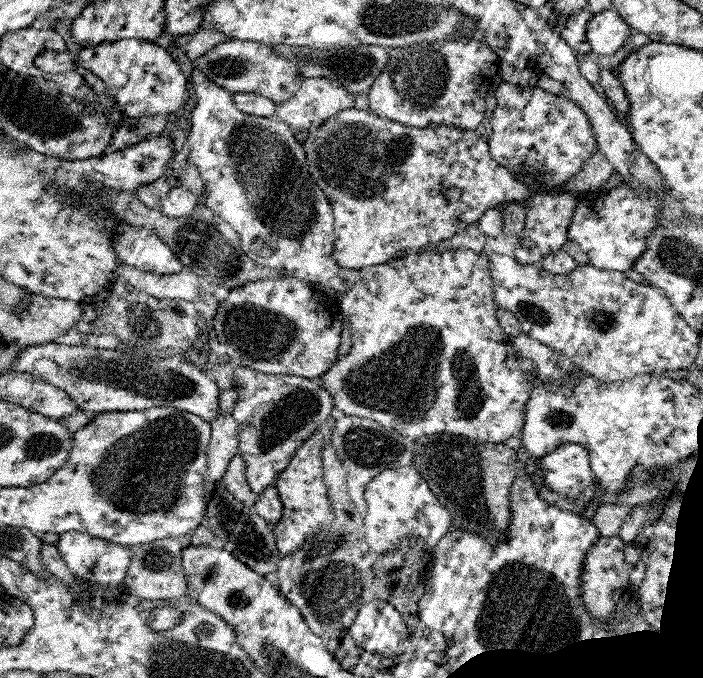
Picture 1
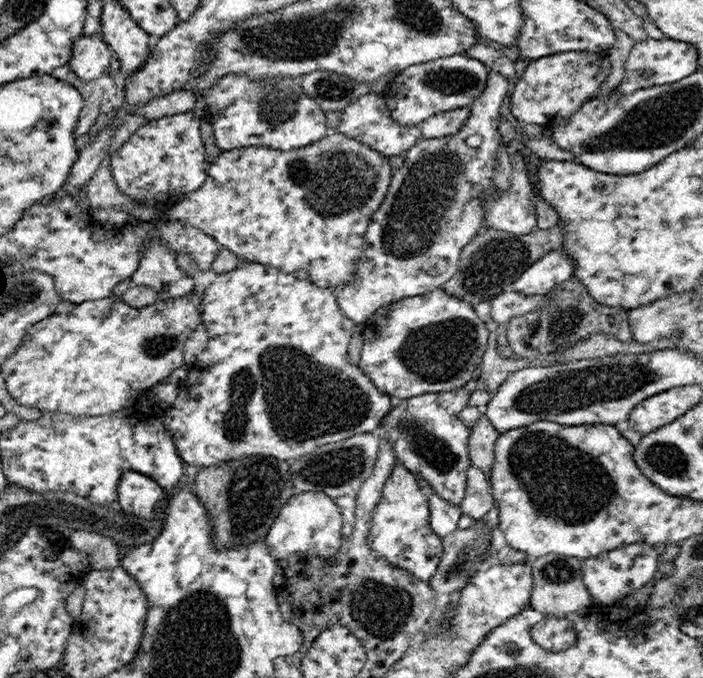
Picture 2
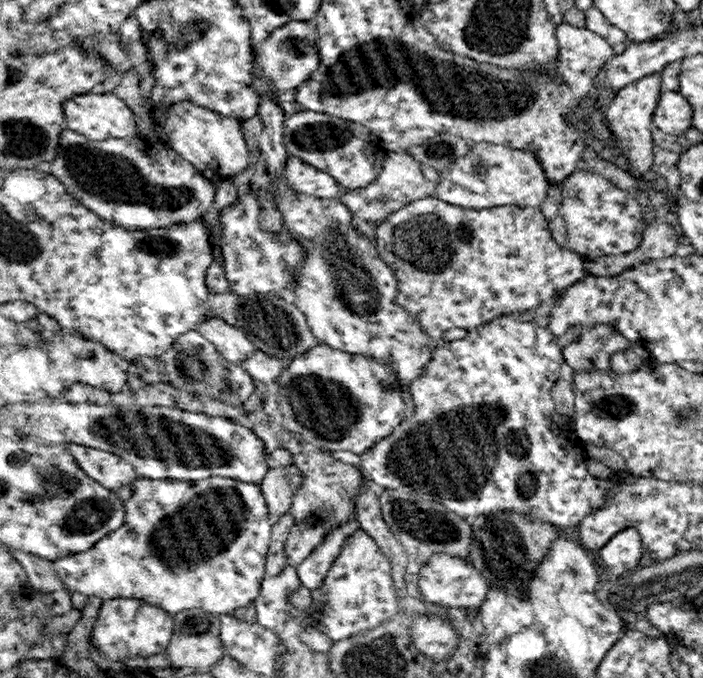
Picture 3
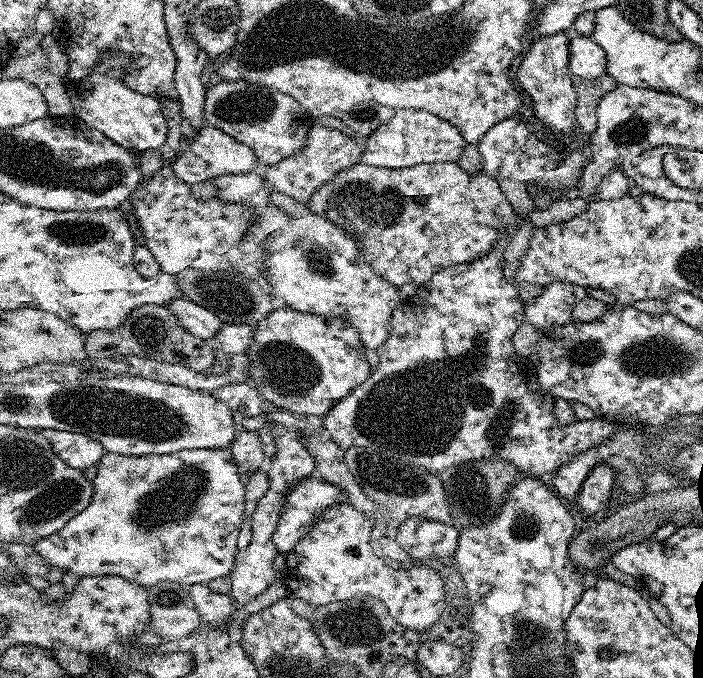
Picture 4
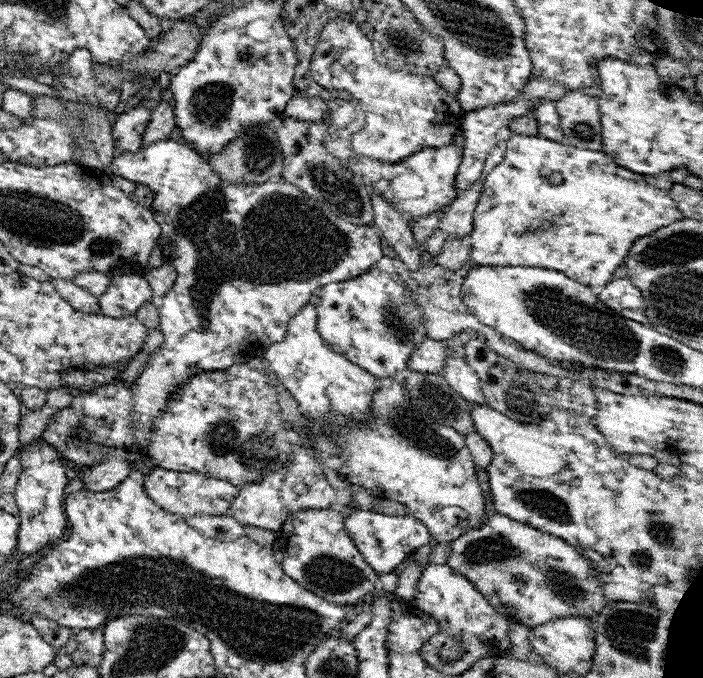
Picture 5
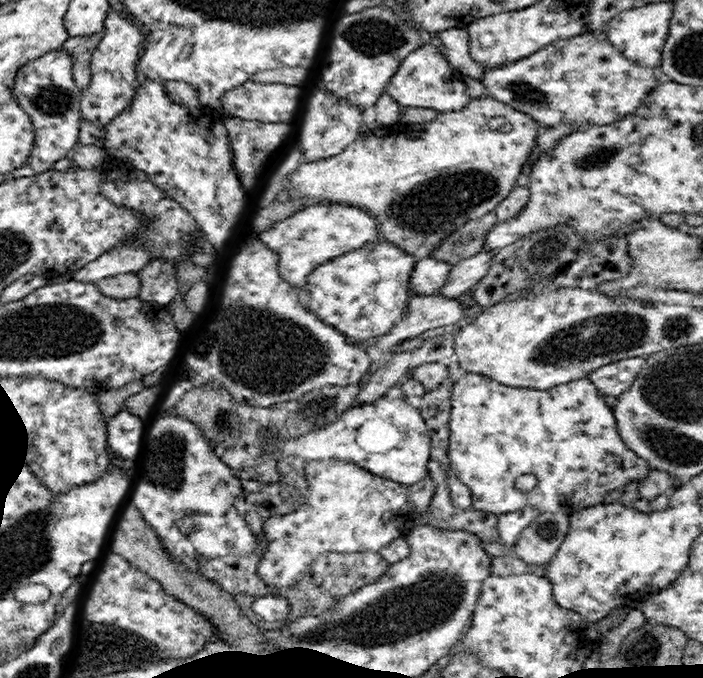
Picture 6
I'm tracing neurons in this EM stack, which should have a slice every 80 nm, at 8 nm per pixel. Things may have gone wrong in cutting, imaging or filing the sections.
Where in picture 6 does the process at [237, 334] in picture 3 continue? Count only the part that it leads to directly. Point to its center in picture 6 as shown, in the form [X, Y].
[462, 277]

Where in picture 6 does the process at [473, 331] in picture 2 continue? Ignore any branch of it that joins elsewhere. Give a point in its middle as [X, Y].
[360, 295]

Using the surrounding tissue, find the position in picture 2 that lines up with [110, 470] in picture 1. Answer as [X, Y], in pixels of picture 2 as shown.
[596, 483]

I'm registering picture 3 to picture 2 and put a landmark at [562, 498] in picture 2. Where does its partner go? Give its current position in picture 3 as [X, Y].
[196, 554]

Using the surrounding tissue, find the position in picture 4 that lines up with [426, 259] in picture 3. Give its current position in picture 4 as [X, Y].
[381, 219]

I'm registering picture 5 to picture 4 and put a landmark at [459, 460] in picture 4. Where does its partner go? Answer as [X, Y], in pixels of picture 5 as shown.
[260, 178]

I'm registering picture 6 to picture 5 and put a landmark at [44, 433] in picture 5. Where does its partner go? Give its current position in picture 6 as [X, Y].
[105, 125]

